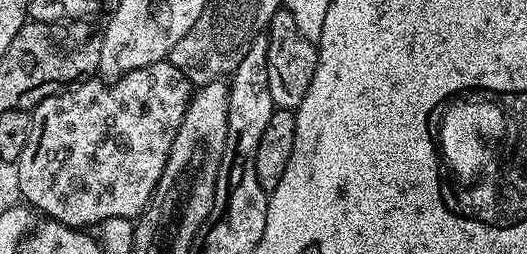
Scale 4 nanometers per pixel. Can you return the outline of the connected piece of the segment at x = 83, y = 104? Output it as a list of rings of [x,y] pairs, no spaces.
[[[165,59],[147,65],[141,69],[135,69],[129,73],[123,73],[121,77],[115,78],[111,83],[107,80],[84,79],[63,91],[53,93],[51,97],[42,99],[31,110],[32,126],[30,127],[30,139],[26,139],[26,147],[22,155],[17,159],[19,186],[21,187],[22,198],[33,210],[44,212],[45,218],[57,221],[63,225],[69,225],[72,229],[81,231],[87,230],[88,225],[99,227],[104,224],[106,219],[115,217],[126,217],[129,219],[138,219],[144,214],[144,208],[150,203],[150,199],[156,194],[158,179],[162,179],[162,171],[166,167],[166,159],[170,155],[170,147],[178,135],[178,127],[182,127],[182,119],[188,110],[188,103],[192,100],[194,86],[183,71],[174,67],[172,62]]]

